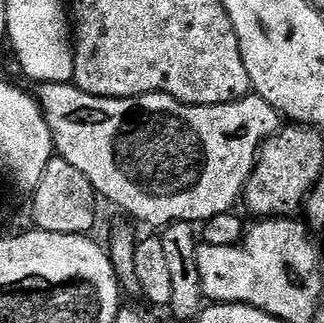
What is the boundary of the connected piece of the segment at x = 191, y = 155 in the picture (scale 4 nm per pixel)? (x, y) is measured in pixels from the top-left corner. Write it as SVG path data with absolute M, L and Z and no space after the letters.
M47 83L38 84L35 89L37 104L41 107L47 119L47 127L51 131L53 148L56 156L67 159L71 167L83 171L87 179L91 179L91 187L97 193L98 198L110 201L113 205L118 205L125 213L130 213L133 217L138 217L145 225L157 225L164 227L173 224L175 221L187 221L190 223L204 223L210 221L215 215L223 215L234 208L233 204L242 200L245 184L251 175L251 171L257 162L257 153L261 150L262 141L269 137L274 137L283 128L283 118L281 114L271 107L263 98L250 95L222 105L185 105L181 101L176 101L171 95L166 93L148 93L138 97L96 97L87 95L87 91L78 89L72 83Z

